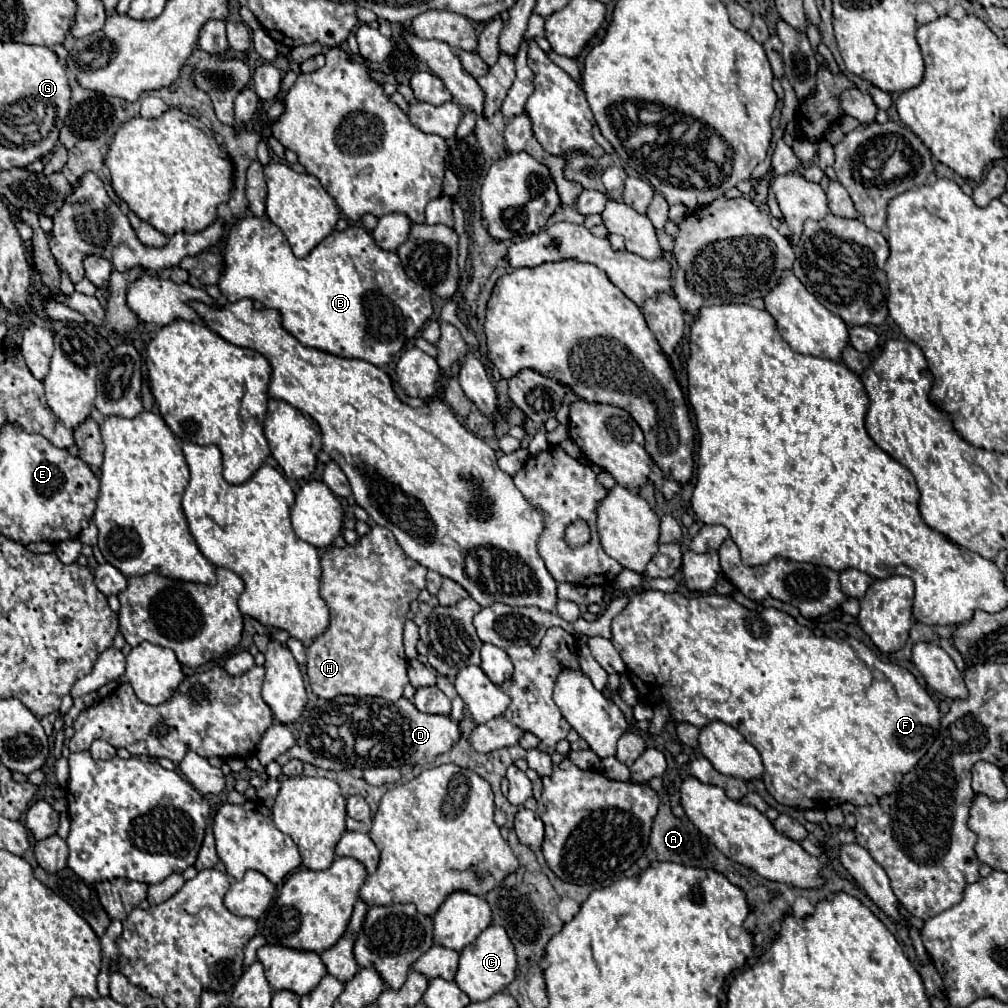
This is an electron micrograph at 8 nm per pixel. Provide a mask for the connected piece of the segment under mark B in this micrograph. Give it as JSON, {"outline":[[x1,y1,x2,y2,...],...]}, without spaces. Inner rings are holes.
{"outline":[[266,215,244,217,230,229,224,241,224,273,220,275,218,287,230,303,252,299,260,301,266,309,278,311,282,327,302,345,338,357,364,359,378,367,390,363,432,315,430,293,404,273,398,253,380,249,372,235,356,225,350,225,344,231,332,231,304,259,298,259,290,251,284,233]]}

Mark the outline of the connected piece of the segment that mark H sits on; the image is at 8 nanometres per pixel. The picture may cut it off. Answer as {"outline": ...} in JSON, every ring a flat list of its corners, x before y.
{"outline":[[378,525,372,527,366,537,360,537,360,545,348,545,344,549,330,547,322,553,320,595,330,609,330,623,328,629,306,647,308,681,318,697,334,699,336,695,356,695,382,697,388,701,398,701,402,697,404,685,408,683,408,659,404,655,402,631,410,603,426,587,426,571,426,567,404,555,388,529]]}

